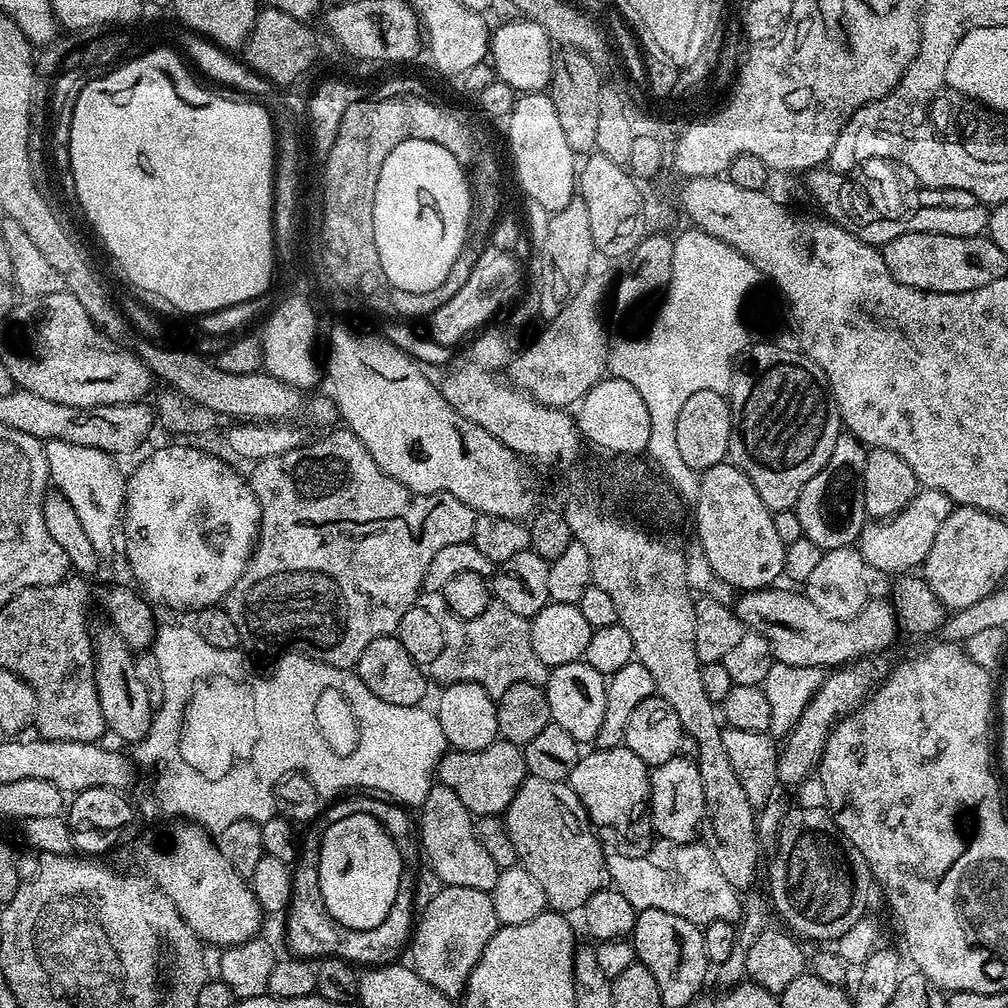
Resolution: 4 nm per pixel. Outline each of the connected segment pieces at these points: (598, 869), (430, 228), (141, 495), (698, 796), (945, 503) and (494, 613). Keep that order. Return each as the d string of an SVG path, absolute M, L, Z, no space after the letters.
M527 775L518 786L518 794L514 794L514 802L502 814L506 830L510 834L510 842L514 842L516 859L519 867L525 868L546 894L549 905L561 914L572 914L572 911L583 909L590 896L599 888L607 888L610 884L606 851L595 836L594 825L588 819L586 810L580 805L578 794L567 782L546 782L546 778Z
M402 141L390 150L378 176L373 204L374 235L389 285L400 284L400 294L441 286L468 239L472 196L465 168L438 143Z
M184 444L156 448L127 477L122 540L124 536L128 543L128 564L133 578L140 583L139 591L157 605L185 608L189 614L219 605L234 582L242 578L259 534L260 507L251 483L245 477L243 480L226 461L200 448L187 448Z
M677 754L671 760L655 765L651 769L647 815L650 820L652 816L652 828L661 840L668 840L671 844L690 844L697 839L704 823L704 799L702 798L702 774L695 760L686 760Z
M929 488L917 491L916 497L898 513L887 520L865 523L860 531L858 547L864 563L869 569L891 574L908 574L919 569L924 562L924 554L934 546L934 538L942 522L953 510L953 502L946 494Z
M499 602L489 604L486 611L478 614L478 618L460 620L454 615L445 615L442 620L444 645L442 654L438 654L438 658L430 661L431 679L433 681L436 679L440 686L458 682L474 682L478 686L482 686L482 690L486 690L486 694L493 698L506 694L506 690L510 690L510 686L514 686L514 682L530 682L534 686L544 688L547 685L550 670L542 662L542 658L538 658L538 654L534 654L534 642L530 642L531 629L529 617L514 614L514 610L510 610L505 604Z

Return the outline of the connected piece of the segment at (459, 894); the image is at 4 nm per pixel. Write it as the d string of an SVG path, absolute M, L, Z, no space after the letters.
M466 886L441 887L438 898L423 908L415 921L410 937L410 966L418 978L430 982L434 990L442 990L453 998L459 997L467 988L470 974L497 927L494 902L489 893L470 890Z

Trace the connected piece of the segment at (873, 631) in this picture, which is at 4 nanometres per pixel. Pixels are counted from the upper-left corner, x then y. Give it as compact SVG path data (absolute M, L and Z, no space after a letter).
M773 586L771 588L760 588L756 592L743 593L740 601L734 604L738 618L744 624L745 629L762 634L766 642L770 642L770 650L773 657L782 663L790 666L818 667L825 670L835 670L853 660L863 660L875 657L877 654L884 654L888 647L895 642L898 637L898 625L896 622L896 610L892 607L891 599L876 600L869 599L863 610L854 618L849 620L838 620L826 618L814 602L804 595L803 591L791 592L788 588Z

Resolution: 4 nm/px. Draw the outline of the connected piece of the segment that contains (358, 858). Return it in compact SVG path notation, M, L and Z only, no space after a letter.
M350 814L331 824L320 837L320 861L316 867L324 908L342 926L370 930L390 914L403 860L387 830L370 814Z

